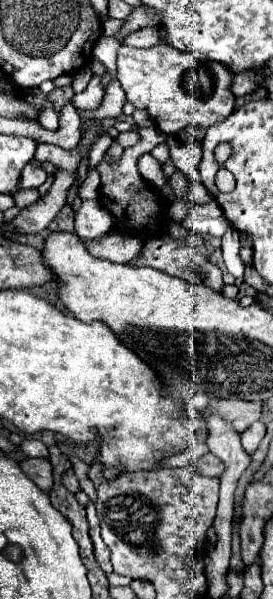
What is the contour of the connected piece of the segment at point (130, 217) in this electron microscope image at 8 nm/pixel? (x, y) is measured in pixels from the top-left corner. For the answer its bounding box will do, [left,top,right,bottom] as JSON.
[96,125,168,237]

